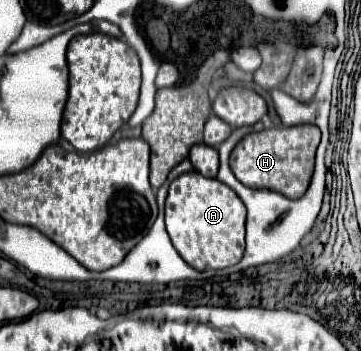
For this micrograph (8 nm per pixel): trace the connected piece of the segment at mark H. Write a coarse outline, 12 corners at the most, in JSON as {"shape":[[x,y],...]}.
{"shape":[[317,125],[251,133],[231,153],[251,189],[299,199],[311,181]]}

